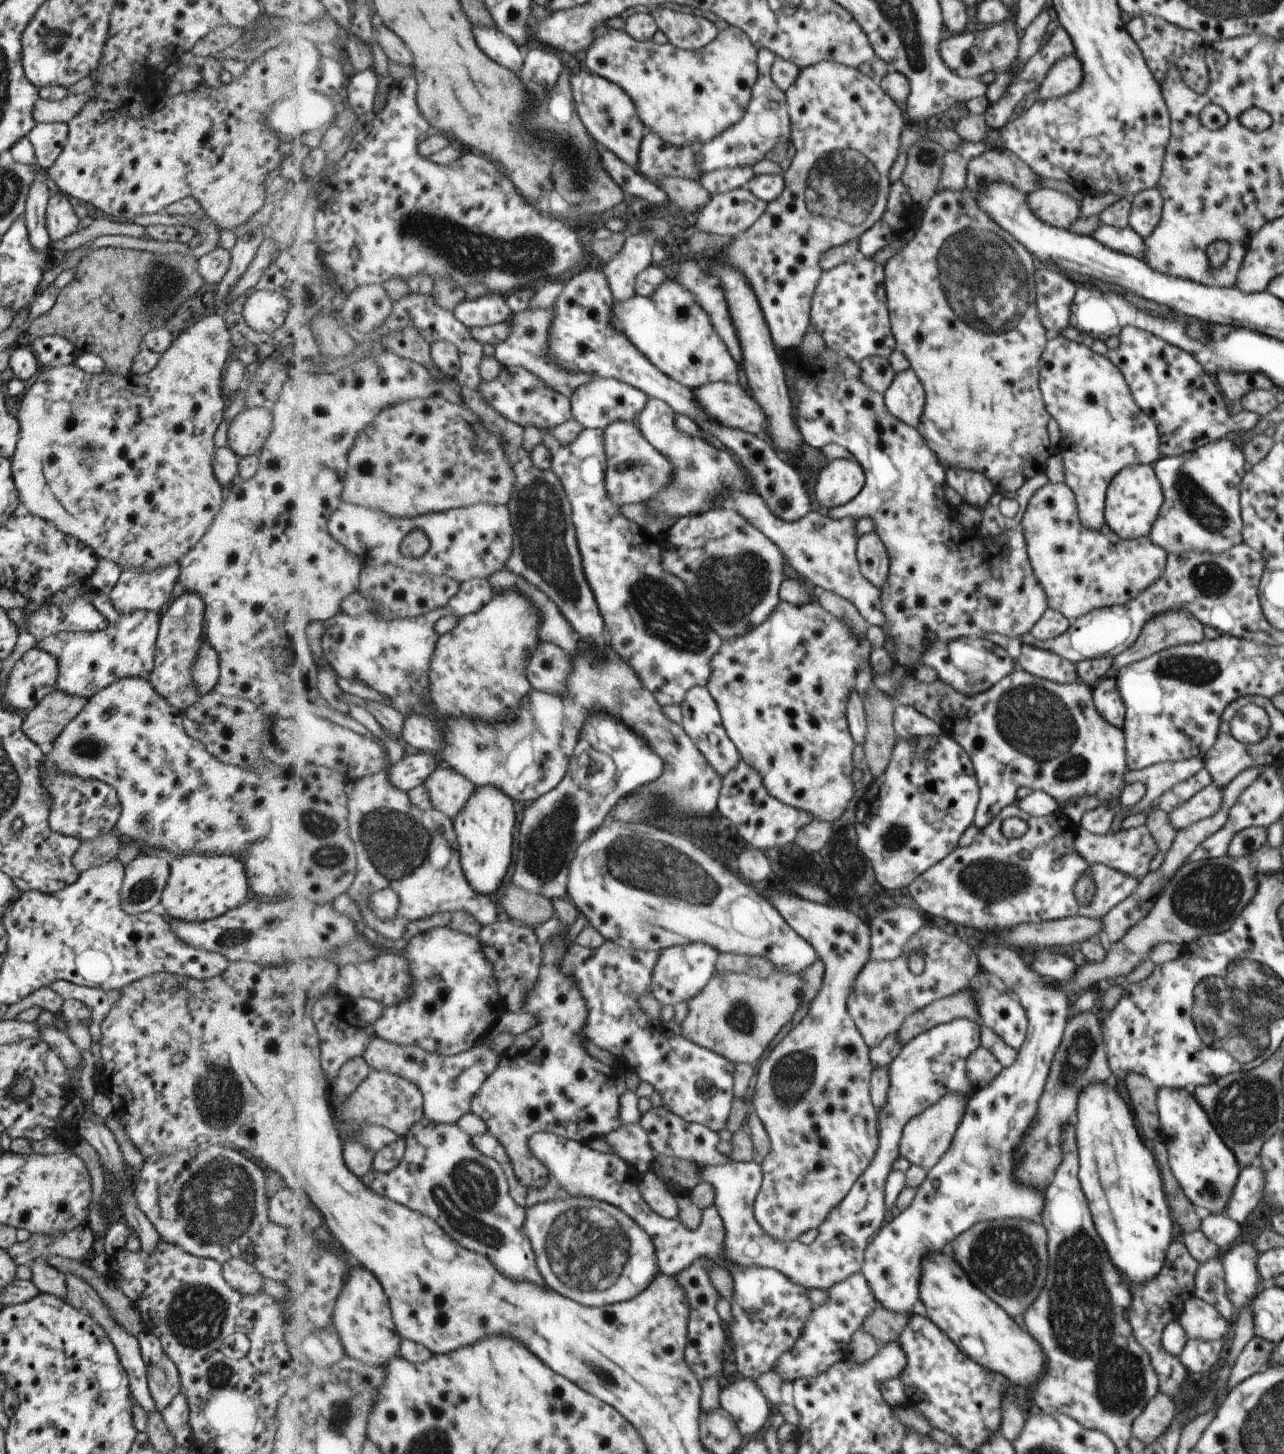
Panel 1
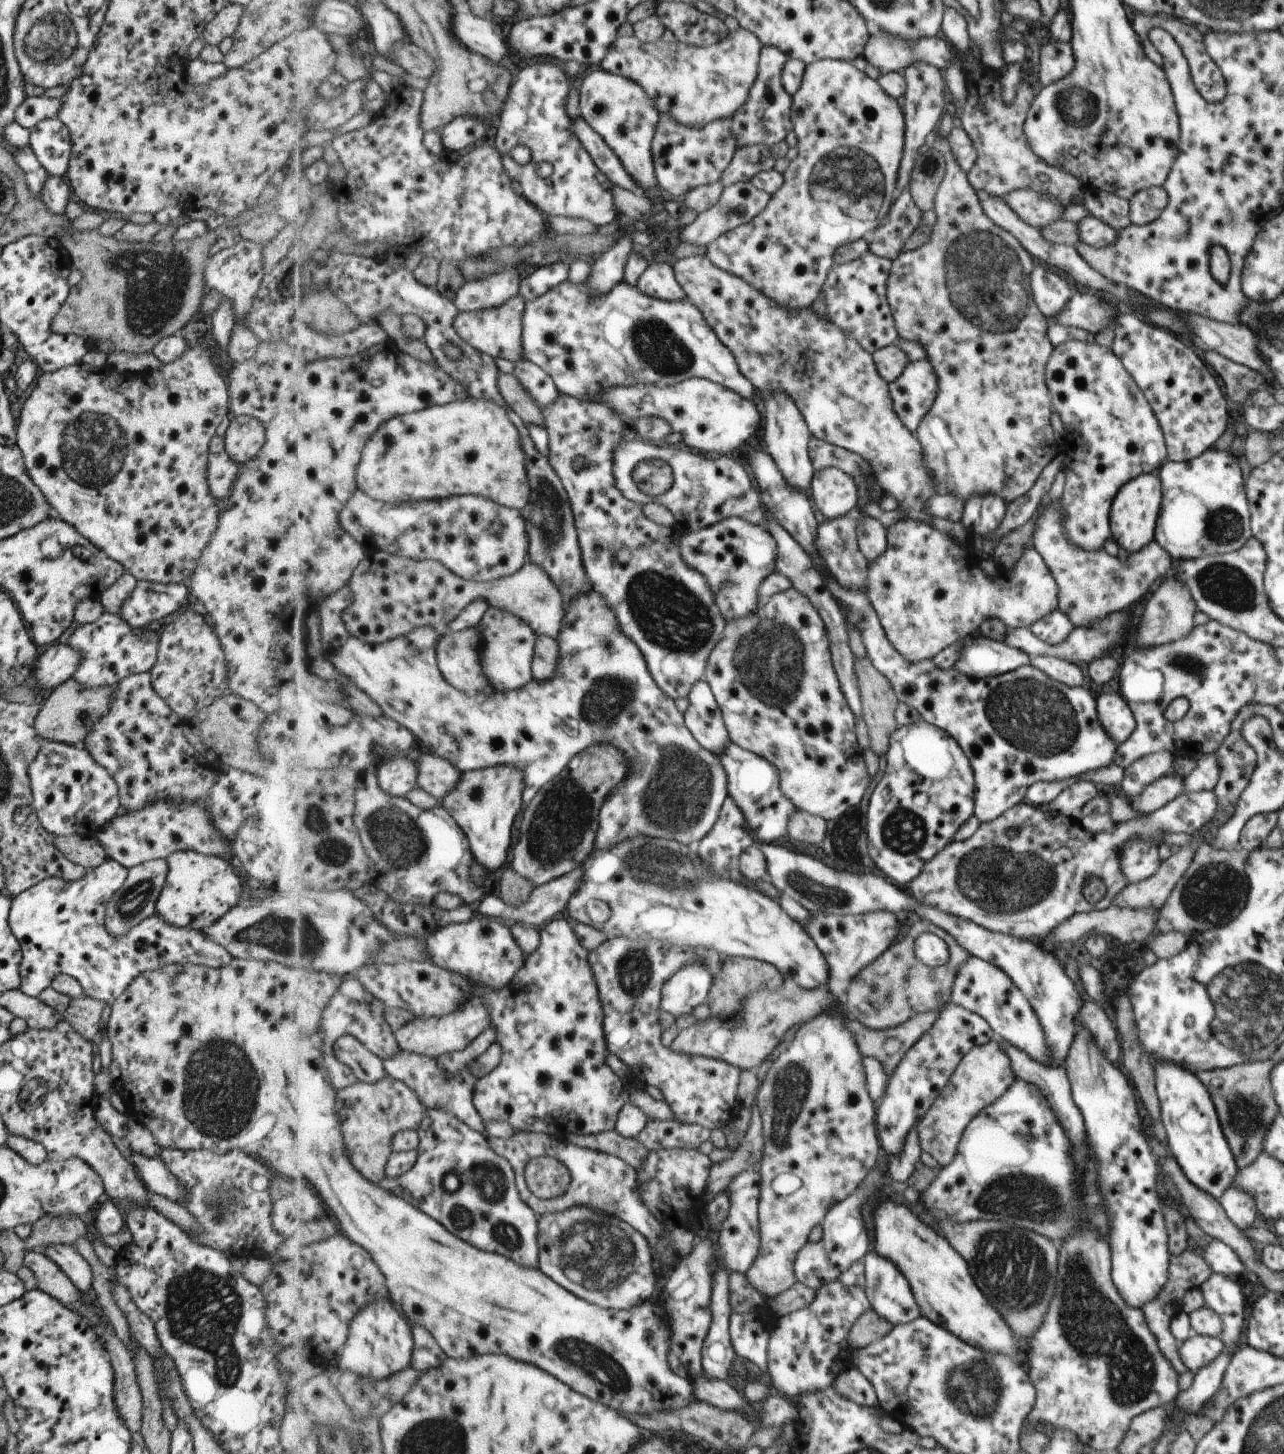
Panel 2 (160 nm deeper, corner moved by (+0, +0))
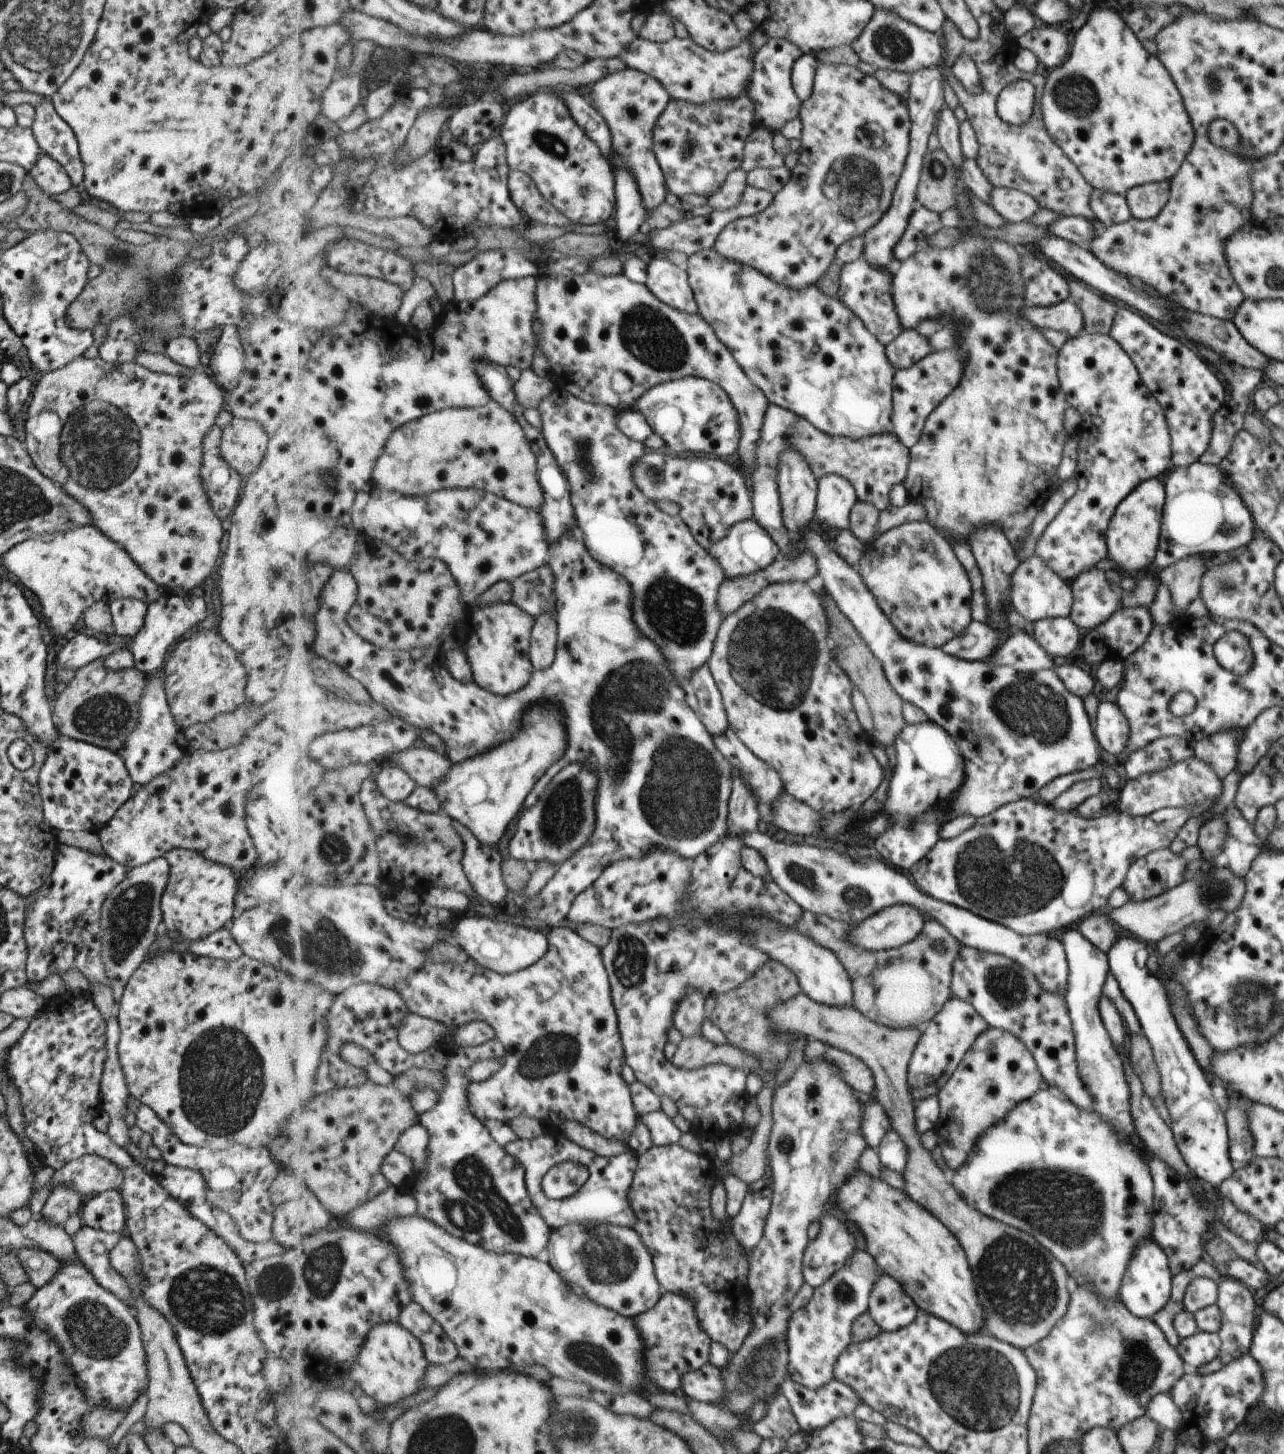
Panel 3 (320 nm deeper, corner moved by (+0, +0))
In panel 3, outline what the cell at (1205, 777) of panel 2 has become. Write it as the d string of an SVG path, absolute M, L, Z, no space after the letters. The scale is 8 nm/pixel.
M1244 729L1217 731L1216 734L1196 740L1191 747L1196 757L1205 761L1223 778L1236 766L1236 754L1243 736Z

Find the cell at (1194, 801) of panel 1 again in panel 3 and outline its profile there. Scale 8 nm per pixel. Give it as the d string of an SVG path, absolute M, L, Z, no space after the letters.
M1019 799L1018 801L1006 804L1003 807L996 808L995 811L985 816L978 817L969 830L962 832L952 839L941 839L937 842L933 850L929 852L923 860L914 866L909 872L912 880L917 886L933 898L956 904L959 908L964 908L977 916L984 917L987 920L998 922L1007 928L1013 929L1020 935L1036 935L1036 934L1055 934L1055 930L1061 928L1069 929L1071 924L1075 924L1077 920L1081 920L1085 914L1091 914L1093 910L1099 910L1101 906L1105 906L1108 902L1108 896L1117 887L1121 887L1127 872L1127 868L1133 862L1142 856L1149 854L1149 851L1164 849L1171 844L1171 840L1175 838L1175 834L1185 821L1191 817L1186 809L1178 809L1173 807L1165 807L1159 811L1153 811L1151 815L1140 817L1132 817L1126 814L1117 813L1113 810L1105 810L1098 817L1086 819L1080 817L1076 813L1068 813L1056 811L1051 805L1041 805L1032 799Z

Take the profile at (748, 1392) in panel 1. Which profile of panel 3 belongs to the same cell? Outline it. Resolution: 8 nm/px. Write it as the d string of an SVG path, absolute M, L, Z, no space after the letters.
M711 1362L699 1370L691 1371L683 1378L680 1394L699 1402L720 1404L726 1395L723 1371Z

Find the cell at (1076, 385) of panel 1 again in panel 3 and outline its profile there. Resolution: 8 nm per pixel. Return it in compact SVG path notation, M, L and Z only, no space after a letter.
M1081 332L1070 339L1067 339L1059 349L1059 358L1056 362L1057 376L1060 381L1060 389L1065 393L1067 397L1068 406L1072 406L1080 414L1081 420L1077 425L1077 443L1078 449L1076 452L1076 467L1073 477L1076 482L1075 492L1067 499L1067 502L1059 509L1059 512L1051 519L1051 522L1043 529L1035 541L1034 555L1038 556L1043 562L1051 568L1053 572L1056 572L1065 582L1069 582L1080 575L1082 572L1088 571L1095 567L1095 564L1099 560L1106 558L1106 542L1105 531L1108 525L1108 520L1111 518L1115 507L1131 492L1140 482L1150 478L1163 477L1171 467L1171 434L1168 432L1167 421L1165 420L1164 412L1160 407L1160 404L1155 400L1155 397L1148 391L1148 388L1140 380L1139 373L1135 368L1133 362L1124 349L1117 344L1116 340L1113 340L1108 334L1103 333L1085 333Z

